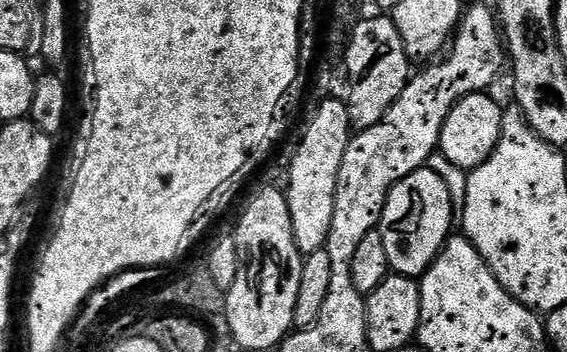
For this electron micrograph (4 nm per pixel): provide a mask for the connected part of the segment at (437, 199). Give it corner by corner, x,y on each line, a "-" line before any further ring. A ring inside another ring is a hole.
427,166
415,170
398,182
387,198
387,206
383,206
379,231
383,234
390,269
398,276
424,276
454,228
451,194
443,178

